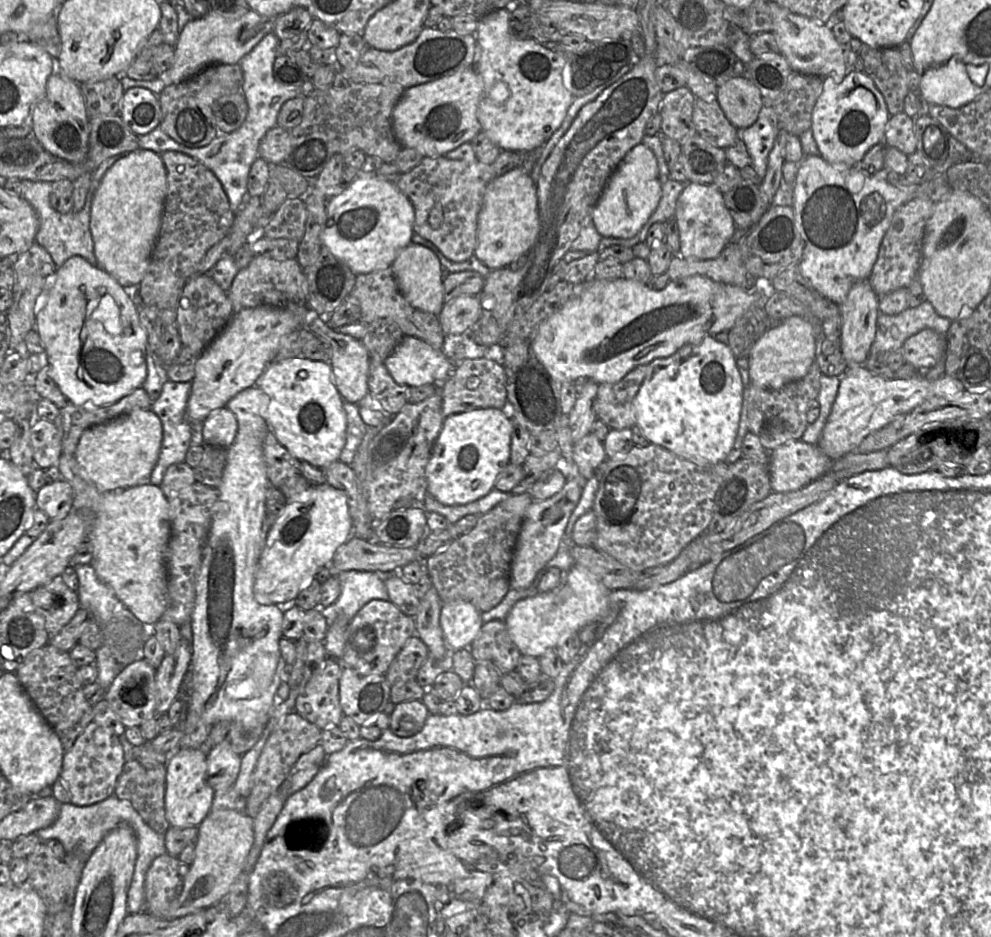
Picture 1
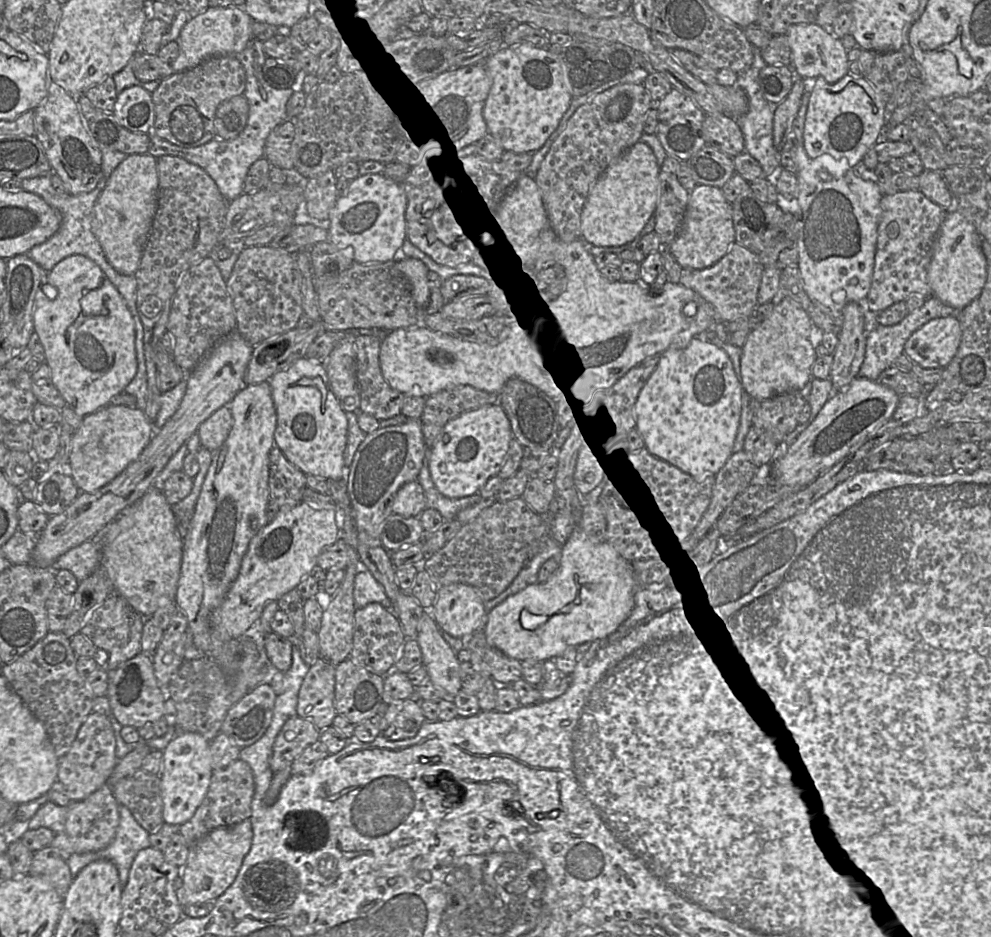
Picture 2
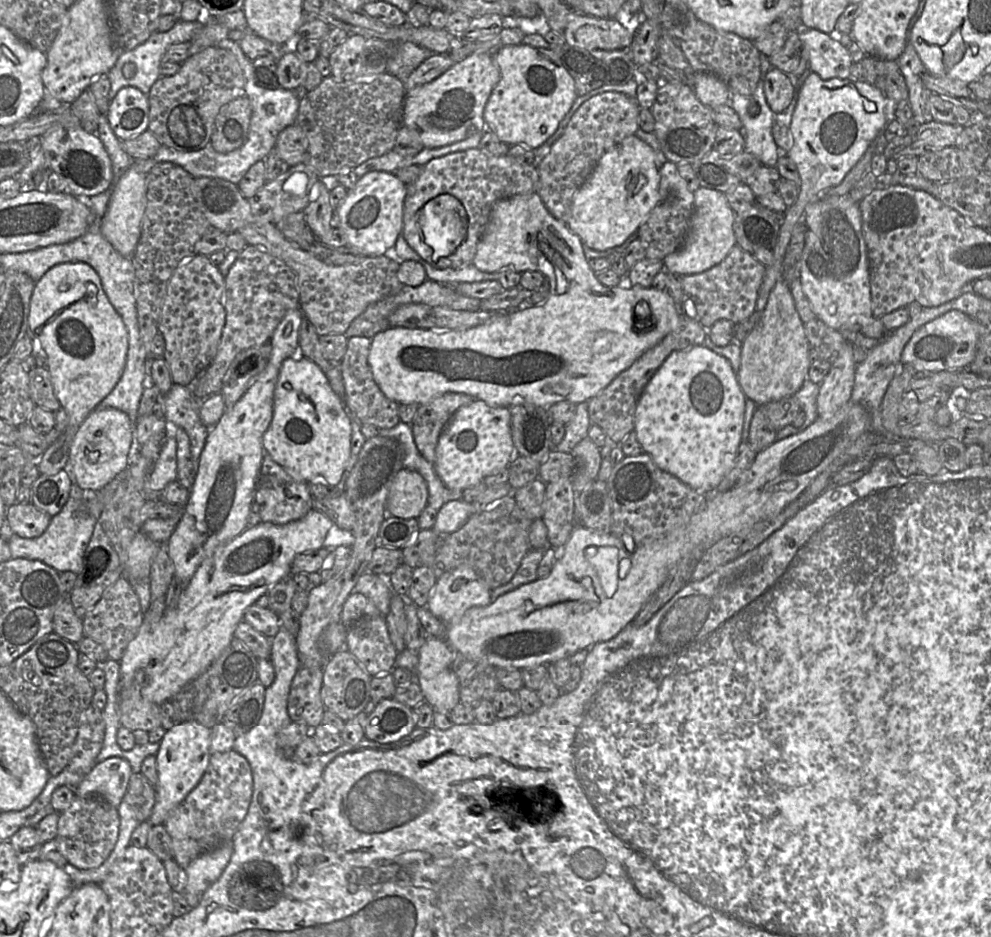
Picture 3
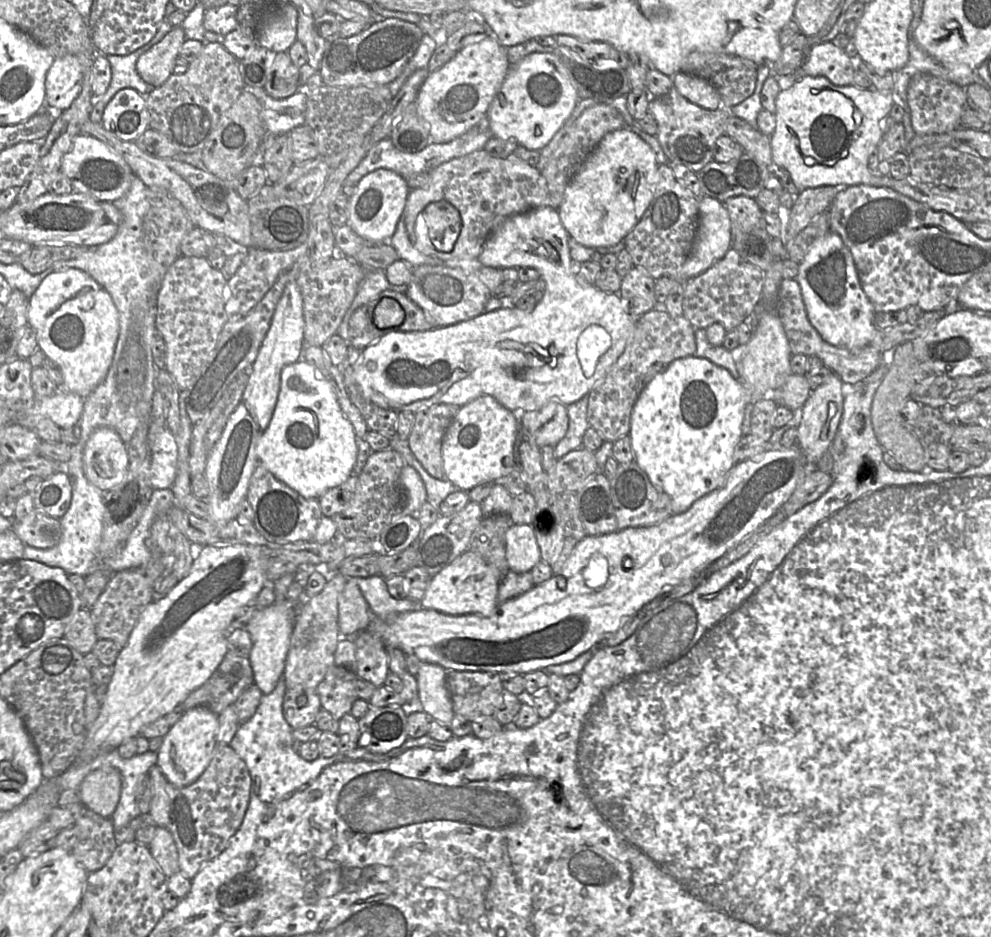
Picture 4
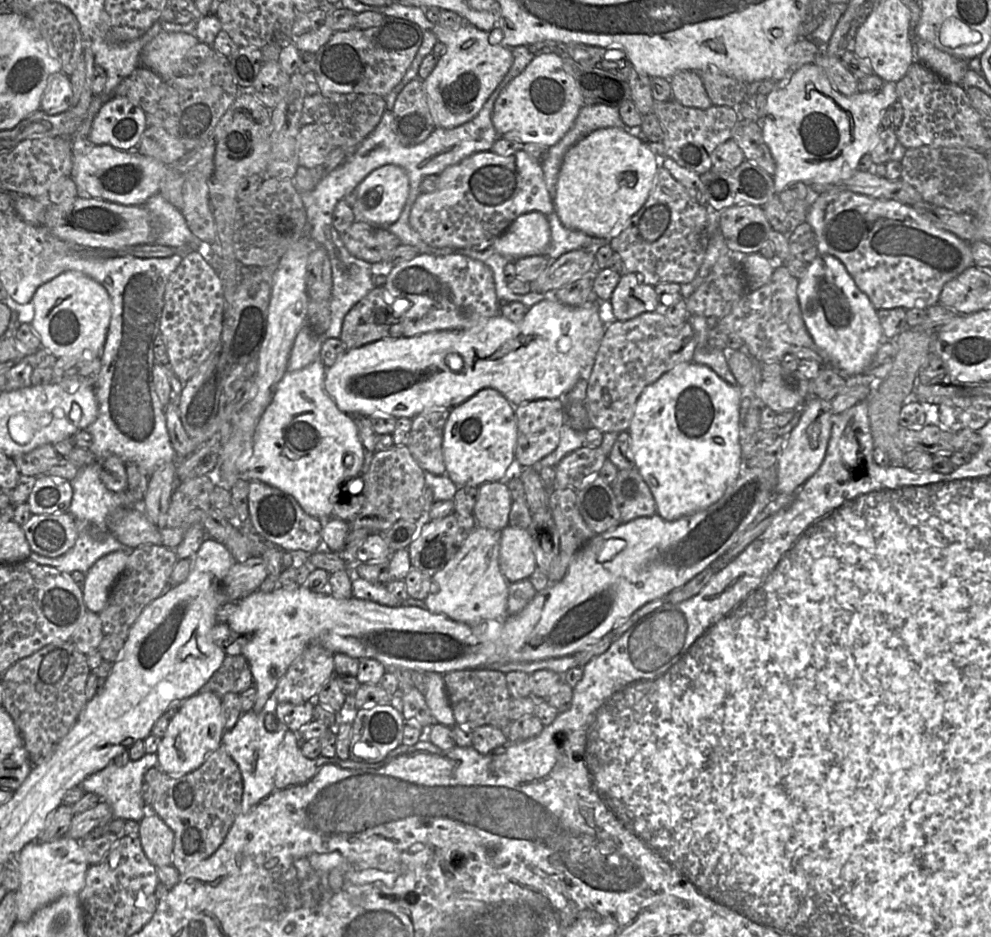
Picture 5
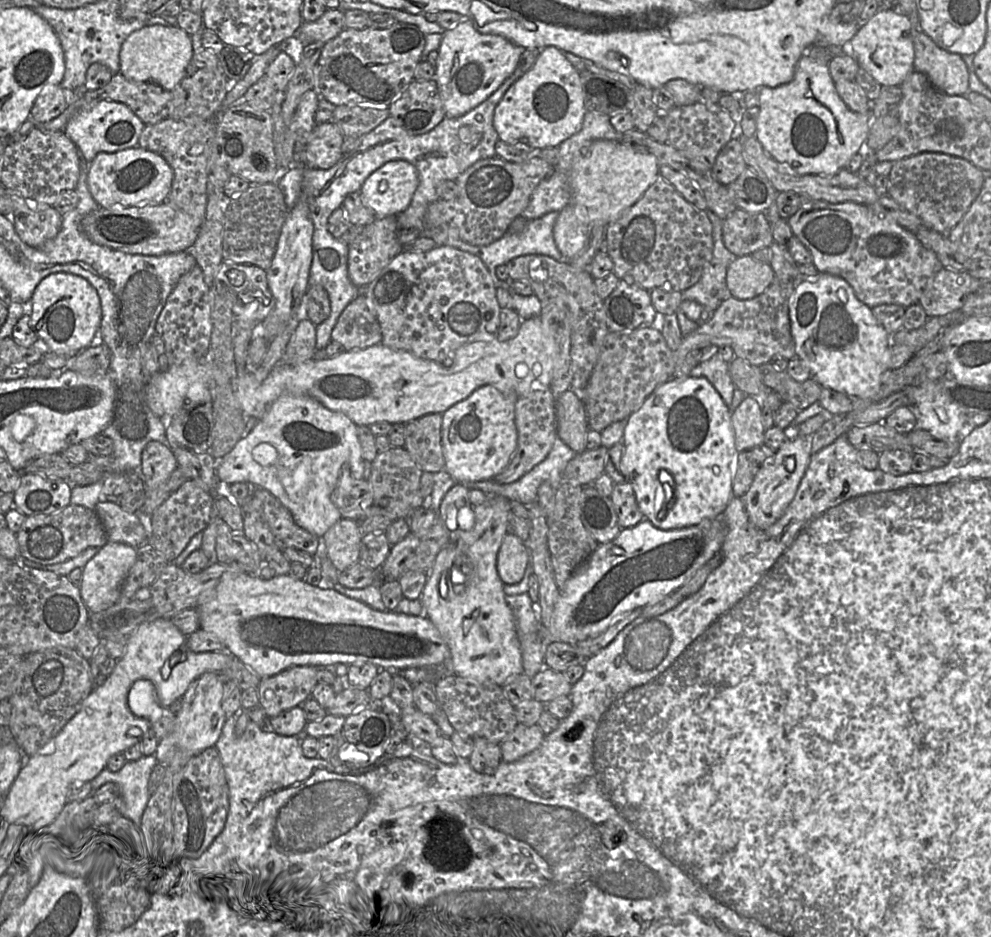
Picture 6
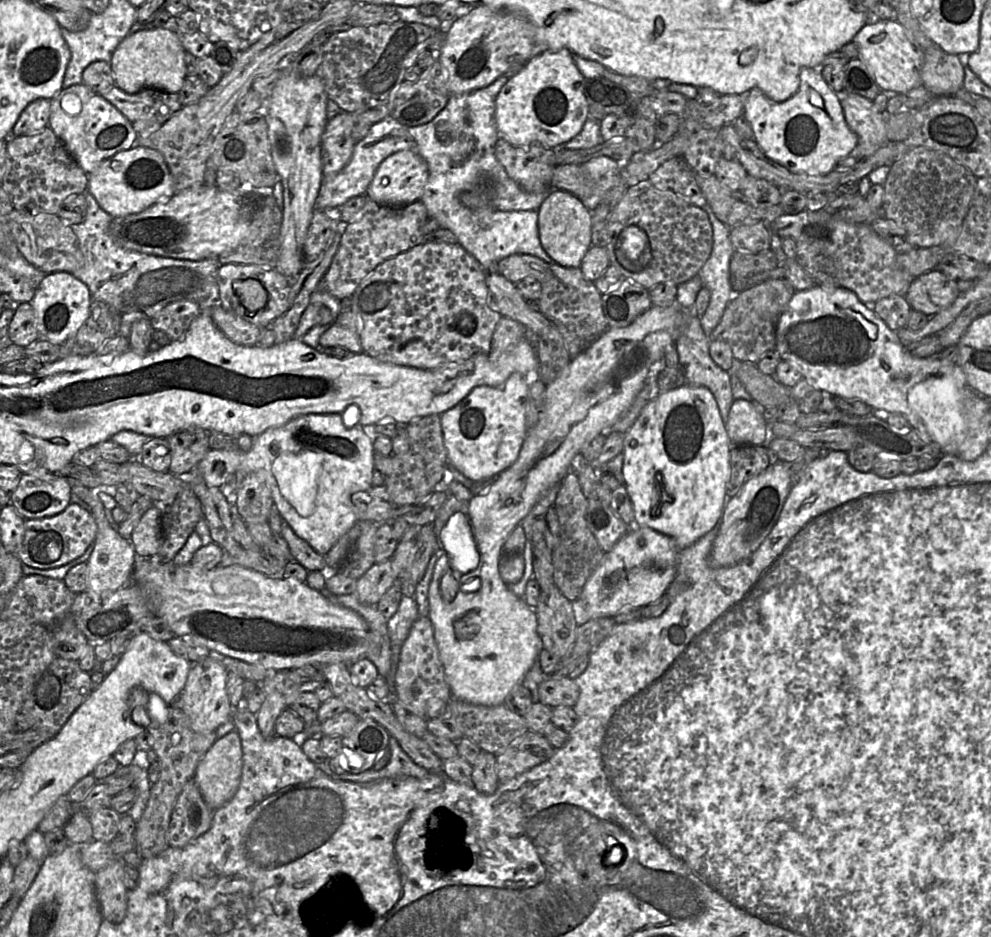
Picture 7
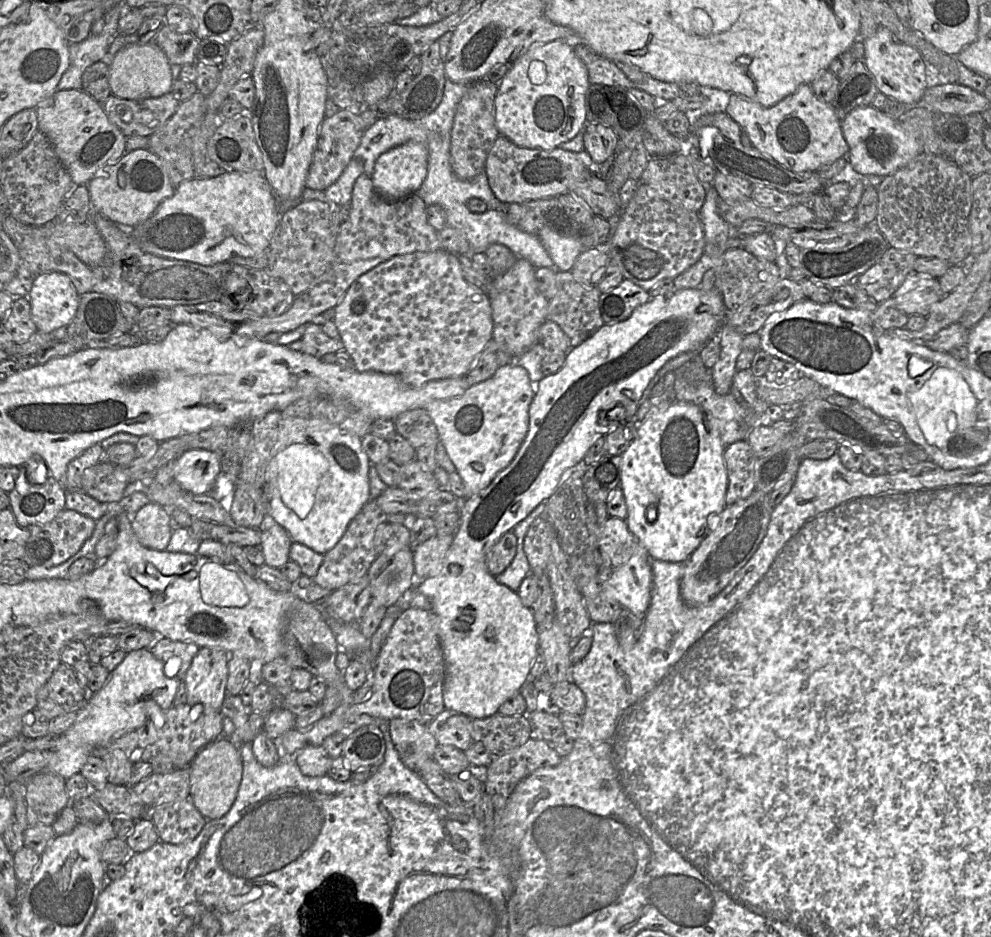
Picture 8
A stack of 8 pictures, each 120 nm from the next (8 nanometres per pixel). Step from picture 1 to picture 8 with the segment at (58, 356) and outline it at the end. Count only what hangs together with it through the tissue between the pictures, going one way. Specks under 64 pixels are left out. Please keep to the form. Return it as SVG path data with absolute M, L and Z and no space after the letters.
M62 272L36 275L27 298L32 321L37 330L45 333L66 327L74 318L80 301L71 279Z

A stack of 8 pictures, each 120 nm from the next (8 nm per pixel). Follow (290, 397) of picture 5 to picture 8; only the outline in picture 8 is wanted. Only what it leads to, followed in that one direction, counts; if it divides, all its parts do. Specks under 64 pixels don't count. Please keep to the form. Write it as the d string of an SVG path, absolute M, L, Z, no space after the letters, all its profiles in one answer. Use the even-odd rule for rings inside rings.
M281 418L266 467L271 492L269 512L257 529L263 532L278 524L293 541L326 554L370 500L370 466L357 435L320 419ZM191 449L175 460L173 481L193 494L207 494L220 473L221 460L217 453Z

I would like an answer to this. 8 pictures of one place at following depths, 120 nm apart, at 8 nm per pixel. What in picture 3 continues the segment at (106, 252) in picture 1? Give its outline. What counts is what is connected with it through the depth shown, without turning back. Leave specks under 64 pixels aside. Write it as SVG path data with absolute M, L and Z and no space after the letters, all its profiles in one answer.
M134 164L116 180L111 187L107 210L101 219L101 233L111 245L123 256L133 257L141 236L142 220L147 204L146 198L146 174L138 171Z

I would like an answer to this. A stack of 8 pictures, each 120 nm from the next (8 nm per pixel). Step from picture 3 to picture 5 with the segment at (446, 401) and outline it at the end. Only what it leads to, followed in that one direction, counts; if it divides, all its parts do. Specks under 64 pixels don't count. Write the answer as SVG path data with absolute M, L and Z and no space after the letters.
M432 409L412 419L407 447L421 468L435 475L446 474L443 438L450 410Z

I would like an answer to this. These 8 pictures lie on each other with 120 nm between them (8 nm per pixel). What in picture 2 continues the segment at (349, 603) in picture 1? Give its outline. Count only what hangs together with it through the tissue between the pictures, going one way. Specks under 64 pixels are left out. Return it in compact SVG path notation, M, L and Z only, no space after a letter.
M361 568L354 579L353 598L355 610L369 603L379 603L393 612L393 604L385 593L383 586L374 578L370 571Z

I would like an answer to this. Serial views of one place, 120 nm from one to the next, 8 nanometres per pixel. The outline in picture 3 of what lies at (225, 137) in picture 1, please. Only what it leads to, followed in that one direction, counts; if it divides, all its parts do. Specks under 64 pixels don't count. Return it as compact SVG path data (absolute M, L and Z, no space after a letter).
M223 39L217 46L233 53L244 72L245 96L248 97L252 104L252 117L247 141L240 148L225 154L215 151L210 144L201 150L191 152L183 152L161 145L153 159L157 163L171 162L176 164L185 169L194 178L220 178L238 186L238 183L250 167L260 160L265 160L274 150L279 133L287 126L296 123L300 99L293 90L283 88L269 90L261 87L257 83L253 61L245 55L237 41Z

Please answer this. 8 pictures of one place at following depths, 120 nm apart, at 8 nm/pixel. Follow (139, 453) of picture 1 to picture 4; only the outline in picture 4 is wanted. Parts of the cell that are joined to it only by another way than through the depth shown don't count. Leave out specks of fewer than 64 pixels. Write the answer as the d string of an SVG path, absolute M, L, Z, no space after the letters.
M109 427L94 430L83 452L87 480L107 492L125 479L128 466L128 448L119 434Z

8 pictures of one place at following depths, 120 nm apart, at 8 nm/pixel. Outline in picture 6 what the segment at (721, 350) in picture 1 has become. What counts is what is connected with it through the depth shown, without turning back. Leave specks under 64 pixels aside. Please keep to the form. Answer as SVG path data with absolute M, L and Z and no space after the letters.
M673 377L659 385L643 402L637 411L626 420L623 436L624 454L621 460L621 470L627 481L632 485L638 507L644 519L649 520L655 527L661 530L679 529L694 526L704 520L721 517L732 499L732 484L736 470L736 462L739 452L735 447L735 438L731 424L731 412L721 395L705 377Z

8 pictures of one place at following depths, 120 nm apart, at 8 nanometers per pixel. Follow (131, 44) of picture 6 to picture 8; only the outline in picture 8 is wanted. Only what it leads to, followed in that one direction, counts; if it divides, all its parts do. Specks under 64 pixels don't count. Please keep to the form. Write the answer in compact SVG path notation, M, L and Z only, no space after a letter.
M134 43L120 49L109 66L111 94L122 99L137 100L160 97L170 93L173 79L171 64L164 52L154 43Z

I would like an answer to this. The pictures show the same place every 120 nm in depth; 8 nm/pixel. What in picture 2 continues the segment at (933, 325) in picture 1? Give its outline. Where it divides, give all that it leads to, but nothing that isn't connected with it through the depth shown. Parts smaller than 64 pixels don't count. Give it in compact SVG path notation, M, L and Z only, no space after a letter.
M932 295L926 298L920 308L909 312L899 323L889 326L877 324L867 334L865 357L859 371L859 376L877 381L880 374L887 368L893 366L894 361L904 353L906 341L917 329L932 319L948 317L949 315L957 316L957 310Z

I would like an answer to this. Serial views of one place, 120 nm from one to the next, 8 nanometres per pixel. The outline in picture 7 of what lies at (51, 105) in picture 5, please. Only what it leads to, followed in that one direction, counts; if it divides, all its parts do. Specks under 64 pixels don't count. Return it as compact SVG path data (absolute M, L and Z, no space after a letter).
M39 98L29 103L14 124L11 134L14 137L35 134L48 126L51 101Z

